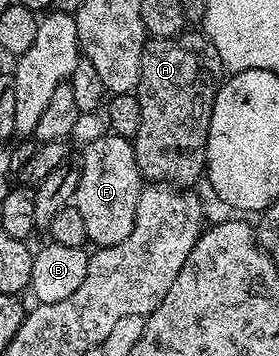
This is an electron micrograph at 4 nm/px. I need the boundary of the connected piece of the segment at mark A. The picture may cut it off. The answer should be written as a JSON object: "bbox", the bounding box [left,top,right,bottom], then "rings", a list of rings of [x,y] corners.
{"bbox":[131,32,223,188],"rings":[[[182,32],[175,38],[149,38],[141,57],[141,75],[135,91],[139,100],[139,128],[131,141],[142,179],[149,184],[193,188],[205,174],[207,132],[223,67],[215,48],[200,33]]]}

